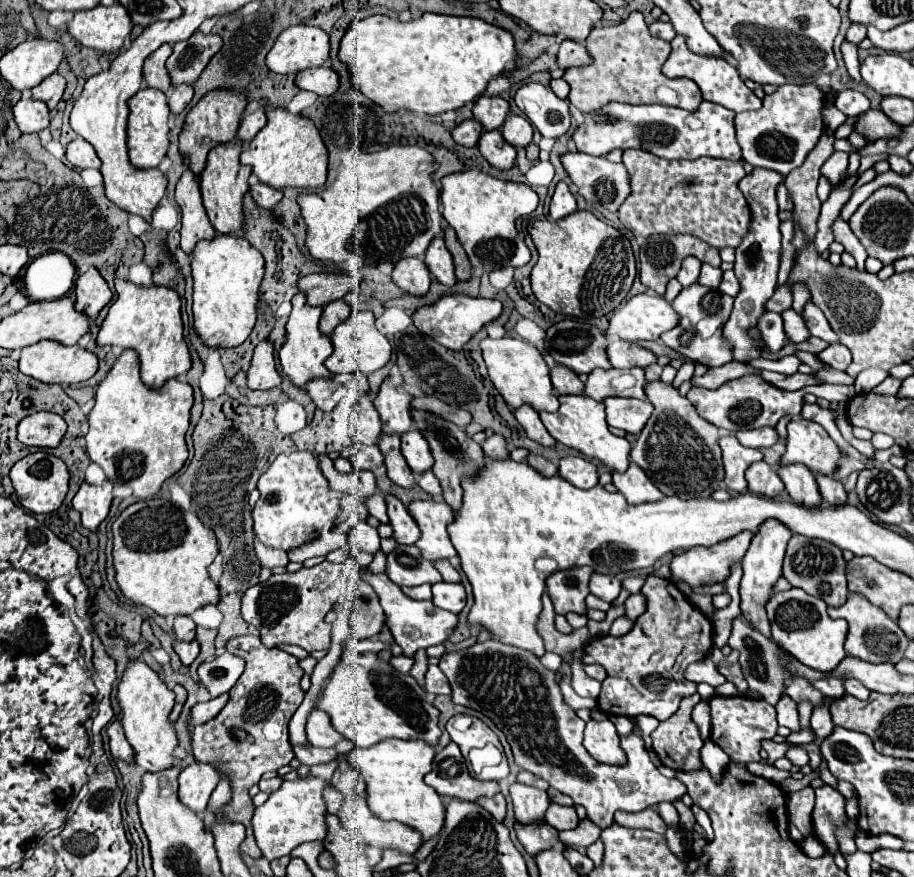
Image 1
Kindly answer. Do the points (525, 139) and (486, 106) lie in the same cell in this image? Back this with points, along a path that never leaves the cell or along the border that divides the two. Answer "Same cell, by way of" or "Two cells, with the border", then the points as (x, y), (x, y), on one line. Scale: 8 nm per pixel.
Two cells, with the border (500, 130), (500, 128), (503, 126), (503, 123), (505, 122), (505, 119), (507, 119), (507, 115), (510, 112)

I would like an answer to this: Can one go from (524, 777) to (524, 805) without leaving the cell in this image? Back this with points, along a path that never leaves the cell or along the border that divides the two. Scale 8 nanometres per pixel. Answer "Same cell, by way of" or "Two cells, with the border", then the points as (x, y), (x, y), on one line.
Two cells, with the border (517, 782), (521, 783), (522, 785), (531, 785), (532, 787), (537, 787), (538, 789), (542, 789), (542, 791), (547, 792)

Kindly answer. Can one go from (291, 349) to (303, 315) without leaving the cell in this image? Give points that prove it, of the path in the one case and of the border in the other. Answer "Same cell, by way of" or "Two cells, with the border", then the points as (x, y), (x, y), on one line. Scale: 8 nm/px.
Same cell, by way of (296, 332)

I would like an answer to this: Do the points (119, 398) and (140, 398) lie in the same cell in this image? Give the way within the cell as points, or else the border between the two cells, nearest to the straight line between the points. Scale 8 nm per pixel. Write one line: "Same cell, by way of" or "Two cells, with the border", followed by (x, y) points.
Same cell, by way of (137, 395)

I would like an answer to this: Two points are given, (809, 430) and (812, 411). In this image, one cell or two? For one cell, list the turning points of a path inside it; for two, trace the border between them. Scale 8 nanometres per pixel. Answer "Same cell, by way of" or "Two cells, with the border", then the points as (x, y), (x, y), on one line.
Two cells, with the border (800, 417), (820, 423), (827, 430), (831, 439), (836, 441), (837, 445), (842, 450), (845, 450), (847, 455)

